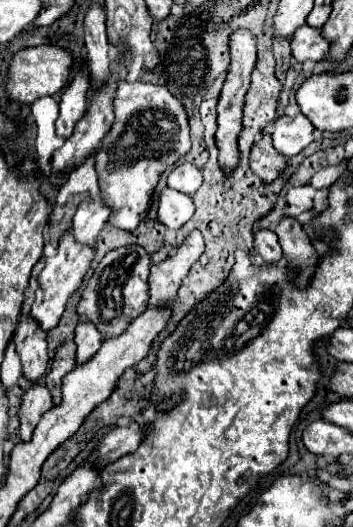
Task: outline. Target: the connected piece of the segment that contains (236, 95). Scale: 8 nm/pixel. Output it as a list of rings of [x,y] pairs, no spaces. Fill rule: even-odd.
[[[240,28],[230,36],[230,68],[228,68],[228,76],[218,100],[218,132],[216,132],[216,146],[218,146],[218,162],[220,168],[224,170],[224,174],[234,172],[238,160],[240,160],[240,150],[238,150],[238,134],[242,130],[242,108],[244,108],[244,96],[250,84],[250,72],[252,68],[256,68],[256,40],[254,36]]]

